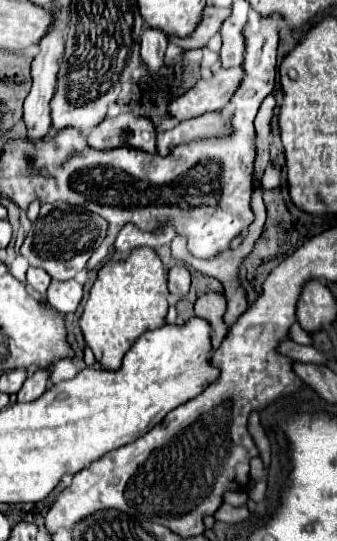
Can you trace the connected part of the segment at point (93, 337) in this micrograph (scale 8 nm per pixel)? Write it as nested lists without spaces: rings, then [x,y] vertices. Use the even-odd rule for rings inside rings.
[[[148,247],[134,249],[124,261],[110,261],[98,269],[78,325],[86,345],[92,349],[96,361],[104,369],[118,369],[126,351],[144,331],[164,325],[164,317],[168,313],[168,289],[170,293],[186,295],[190,289],[190,271],[186,265],[176,263],[168,271],[166,287],[166,271],[162,267],[162,261],[158,253]]]

